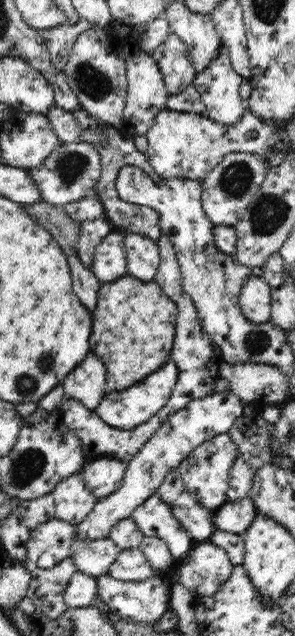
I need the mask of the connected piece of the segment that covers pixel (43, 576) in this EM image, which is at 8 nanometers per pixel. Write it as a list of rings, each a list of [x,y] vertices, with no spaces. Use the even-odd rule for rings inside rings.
[[[71,557],[63,559],[50,569],[32,566],[27,596],[32,599],[36,611],[53,620],[60,617],[69,608],[63,595],[68,582],[76,572],[76,564]]]

